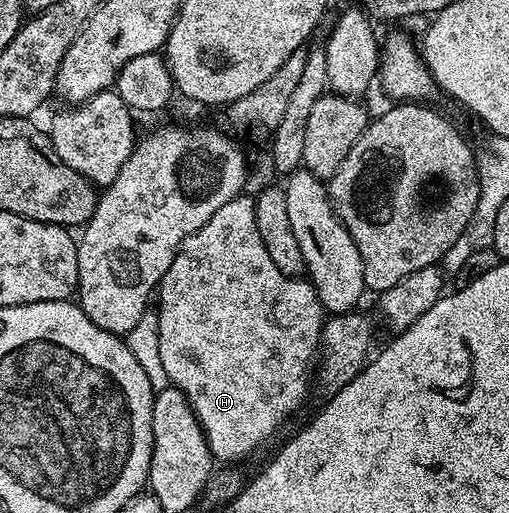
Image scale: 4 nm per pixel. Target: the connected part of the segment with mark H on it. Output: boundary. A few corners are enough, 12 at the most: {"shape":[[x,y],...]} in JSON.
{"shape":[[240,193],[156,292],[159,355],[211,456],[310,391],[324,308]]}

